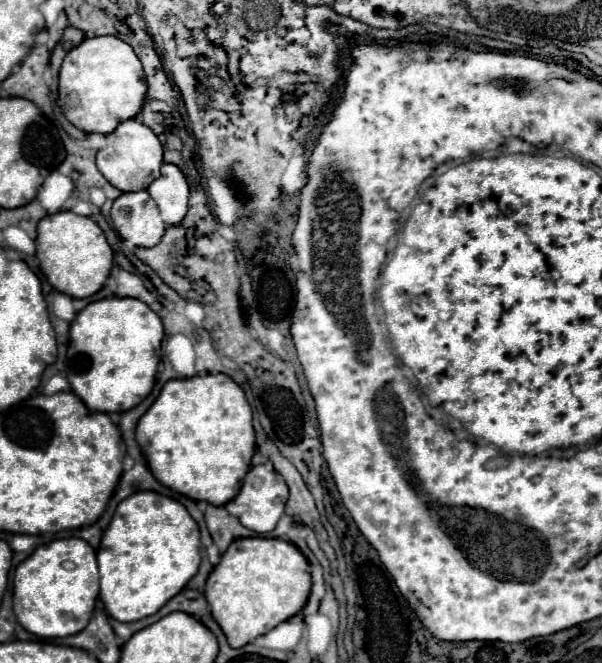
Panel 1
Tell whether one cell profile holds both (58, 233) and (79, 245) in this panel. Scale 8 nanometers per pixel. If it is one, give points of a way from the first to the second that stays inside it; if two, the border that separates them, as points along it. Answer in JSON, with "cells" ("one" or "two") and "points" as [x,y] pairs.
{"cells":"one","points":[[74,241]]}

